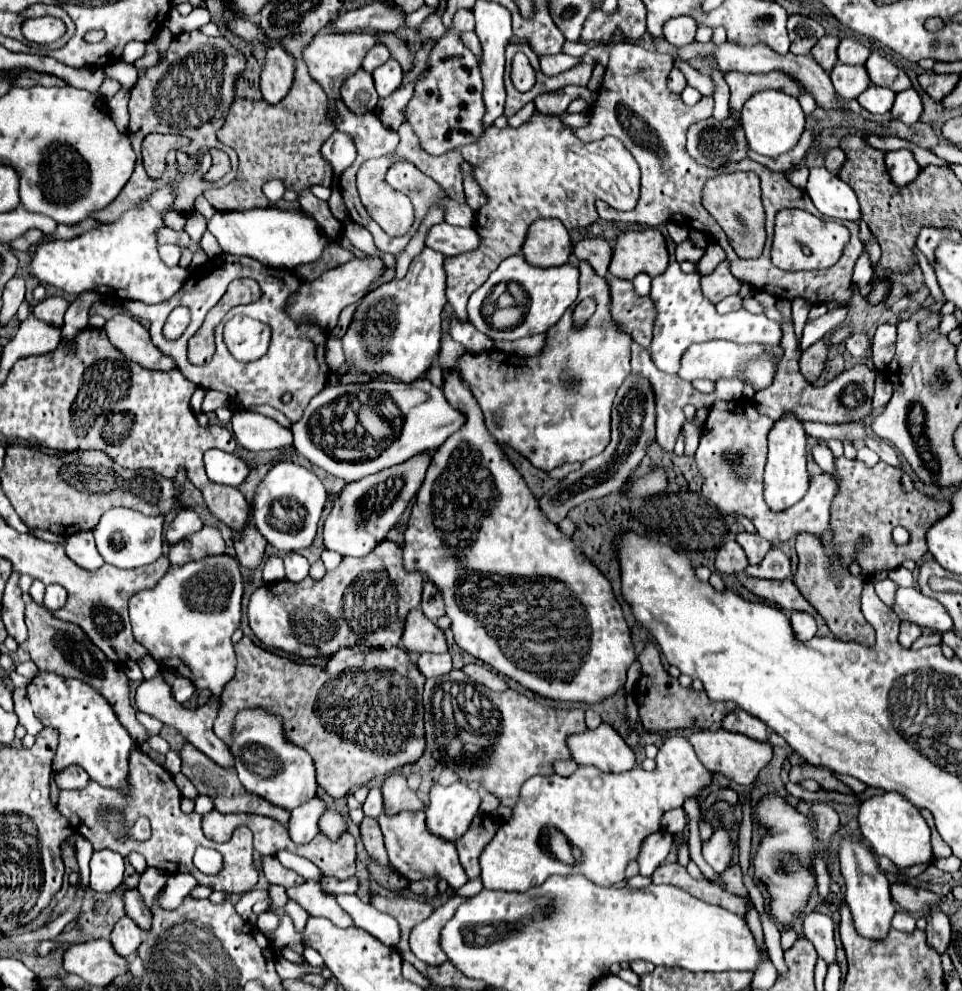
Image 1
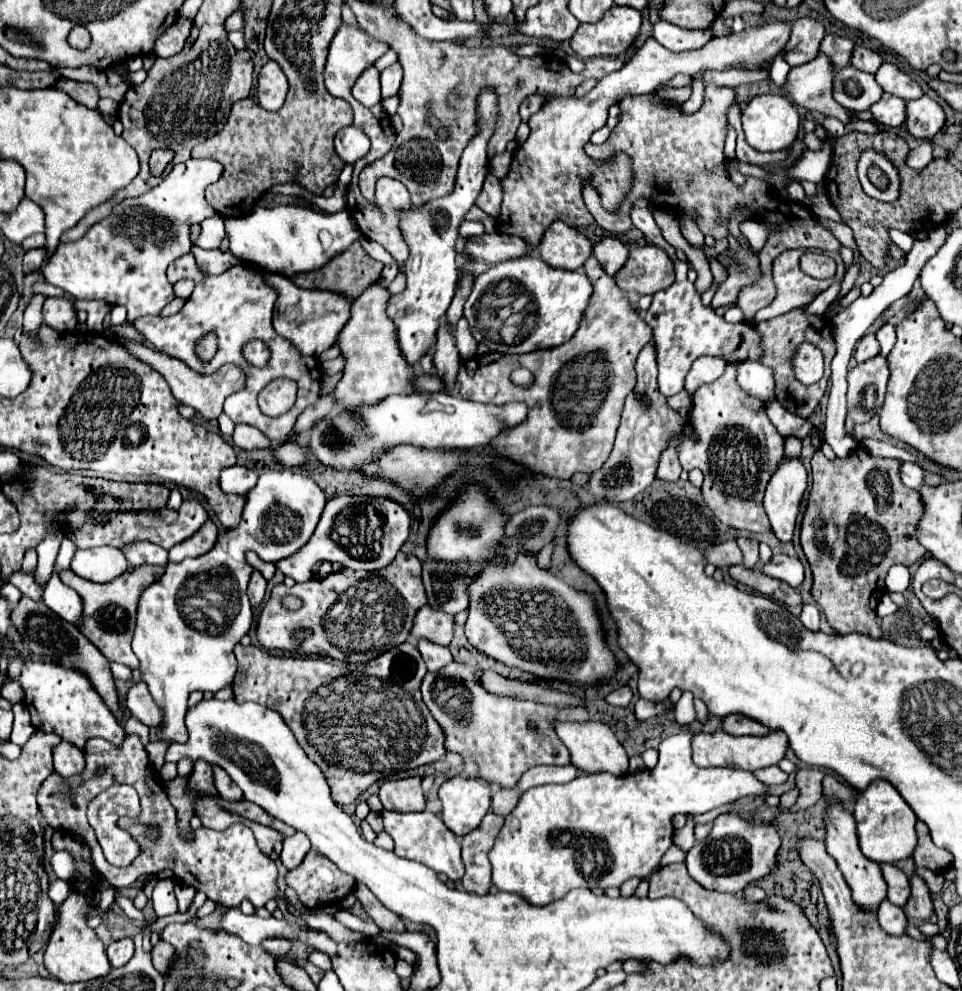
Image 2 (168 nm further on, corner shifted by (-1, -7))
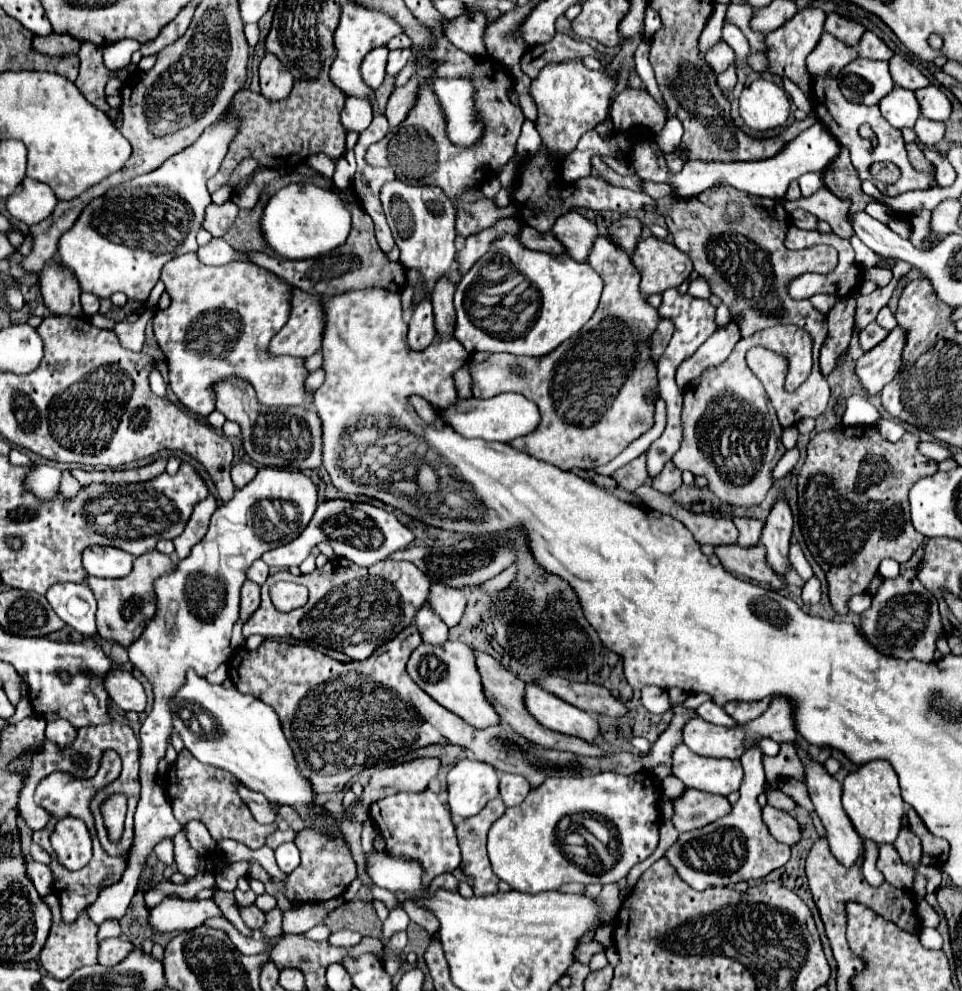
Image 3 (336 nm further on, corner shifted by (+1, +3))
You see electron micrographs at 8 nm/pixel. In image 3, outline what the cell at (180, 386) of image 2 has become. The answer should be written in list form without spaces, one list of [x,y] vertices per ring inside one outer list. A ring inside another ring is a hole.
[[[228,378],[228,382],[218,382],[216,390],[216,410],[220,410],[228,420],[240,424],[242,446],[246,454],[256,462],[256,466],[272,466],[282,470],[318,470],[322,466],[320,458],[320,418],[300,406],[276,406],[268,408],[256,400],[252,386],[240,378]]]

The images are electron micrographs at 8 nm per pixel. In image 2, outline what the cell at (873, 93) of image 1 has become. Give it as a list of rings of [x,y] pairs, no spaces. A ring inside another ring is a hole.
[[[882,94],[882,98],[870,106],[870,112],[878,124],[884,126],[902,126],[906,120],[906,102],[902,98],[894,98],[890,94]]]

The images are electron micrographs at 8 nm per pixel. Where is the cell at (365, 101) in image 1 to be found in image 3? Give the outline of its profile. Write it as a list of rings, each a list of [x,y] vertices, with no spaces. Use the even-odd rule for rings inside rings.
[[[380,46],[368,52],[362,62],[362,78],[372,90],[376,90],[386,76],[386,58],[388,58],[388,48]]]

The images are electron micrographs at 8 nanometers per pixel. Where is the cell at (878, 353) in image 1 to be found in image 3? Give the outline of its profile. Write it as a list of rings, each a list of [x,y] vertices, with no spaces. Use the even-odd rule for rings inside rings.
[[[884,306],[884,308],[878,312],[876,322],[878,322],[882,328],[886,328],[886,330],[892,330],[892,328],[896,326],[896,318],[894,318],[894,314],[890,312],[888,306]]]

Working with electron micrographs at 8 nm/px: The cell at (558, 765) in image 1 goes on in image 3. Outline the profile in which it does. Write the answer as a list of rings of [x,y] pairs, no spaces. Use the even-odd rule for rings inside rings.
[[[504,774],[500,778],[500,798],[506,806],[518,806],[528,792],[528,782],[524,782],[524,778],[520,778],[518,774]]]

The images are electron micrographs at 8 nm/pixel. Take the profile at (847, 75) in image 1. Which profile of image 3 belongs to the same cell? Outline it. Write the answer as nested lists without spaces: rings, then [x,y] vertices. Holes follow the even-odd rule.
[[[856,58],[844,66],[844,70],[838,74],[838,84],[850,102],[860,102],[866,106],[878,104],[894,88],[894,80],[888,72],[888,62],[866,58]]]

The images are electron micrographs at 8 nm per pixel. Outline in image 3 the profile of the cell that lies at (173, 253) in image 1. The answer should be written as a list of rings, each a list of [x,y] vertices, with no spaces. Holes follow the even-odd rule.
[[[184,254],[174,258],[162,270],[162,282],[168,288],[172,304],[156,312],[154,316],[154,338],[166,356],[168,380],[176,398],[194,414],[206,416],[214,408],[210,398],[210,386],[226,376],[236,376],[250,382],[264,406],[302,406],[308,394],[304,392],[304,380],[308,376],[302,358],[280,356],[272,358],[268,354],[268,342],[282,330],[290,316],[292,286],[250,262],[230,262],[224,266],[204,266],[198,262],[196,254]]]

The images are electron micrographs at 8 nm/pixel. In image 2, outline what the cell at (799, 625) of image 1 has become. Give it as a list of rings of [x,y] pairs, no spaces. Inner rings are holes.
[[[804,604],[802,606],[802,614],[800,614],[800,620],[802,624],[812,630],[812,632],[818,632],[818,626],[820,626],[820,612],[814,604]]]

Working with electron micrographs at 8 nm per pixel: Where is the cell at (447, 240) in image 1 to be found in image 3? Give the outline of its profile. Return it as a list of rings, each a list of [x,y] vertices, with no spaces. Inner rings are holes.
[[[522,228],[520,230],[520,242],[532,250],[548,252],[548,254],[564,254],[564,246],[556,240],[552,232],[538,232],[534,228]]]

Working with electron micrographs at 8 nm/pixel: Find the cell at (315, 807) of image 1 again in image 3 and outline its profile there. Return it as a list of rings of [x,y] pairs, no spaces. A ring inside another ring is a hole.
[[[286,842],[286,844],[278,846],[276,848],[276,862],[284,874],[290,874],[300,864],[300,852],[296,850],[296,844]]]

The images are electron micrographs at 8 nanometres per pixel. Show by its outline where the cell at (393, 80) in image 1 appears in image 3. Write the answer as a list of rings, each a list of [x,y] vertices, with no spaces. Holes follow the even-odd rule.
[[[406,48],[406,50],[390,50],[390,56],[388,56],[388,66],[386,66],[386,72],[388,74],[398,74],[406,62],[412,58],[412,50]]]

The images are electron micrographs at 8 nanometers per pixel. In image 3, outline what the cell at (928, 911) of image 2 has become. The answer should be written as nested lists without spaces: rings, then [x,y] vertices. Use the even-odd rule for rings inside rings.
[[[902,824],[902,830],[894,842],[894,848],[898,850],[900,858],[912,864],[914,868],[920,864],[920,838],[910,830],[908,824]]]

